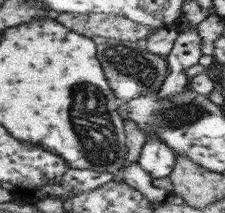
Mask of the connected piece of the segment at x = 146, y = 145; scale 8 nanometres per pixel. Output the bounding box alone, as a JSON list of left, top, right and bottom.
[137,136,175,178]

